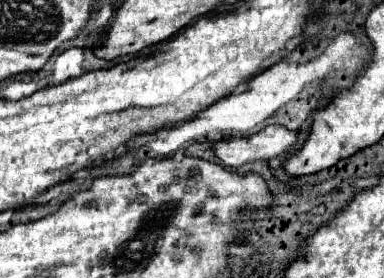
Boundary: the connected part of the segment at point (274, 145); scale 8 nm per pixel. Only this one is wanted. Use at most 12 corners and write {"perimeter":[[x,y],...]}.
{"perimeter":[[269,125],[249,137],[219,141],[227,167],[269,161],[297,143],[297,131]]}

